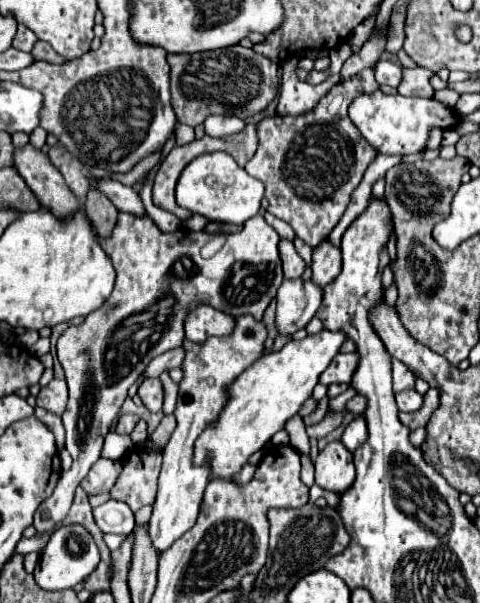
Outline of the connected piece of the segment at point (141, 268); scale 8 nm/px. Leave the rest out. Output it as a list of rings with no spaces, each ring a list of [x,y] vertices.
[[[121,211],[119,223],[111,235],[111,239],[99,239],[103,249],[113,261],[113,267],[117,271],[117,281],[111,297],[93,313],[85,317],[81,325],[71,325],[57,341],[57,357],[65,371],[67,387],[69,387],[69,399],[67,409],[63,413],[63,425],[67,431],[67,443],[65,449],[73,457],[73,465],[69,471],[61,473],[59,483],[49,499],[45,499],[39,505],[39,511],[35,511],[33,527],[37,529],[37,535],[55,531],[63,525],[63,519],[73,503],[73,493],[81,479],[87,475],[91,465],[101,457],[101,449],[105,443],[105,437],[115,423],[119,409],[127,397],[127,389],[135,383],[135,379],[143,373],[143,367],[163,351],[169,351],[173,347],[179,347],[183,341],[183,319],[187,317],[187,311],[195,309],[199,303],[211,303],[219,311],[227,311],[233,317],[251,313],[255,319],[263,317],[263,311],[269,307],[269,303],[275,299],[277,287],[283,281],[281,271],[281,259],[277,251],[279,235],[277,231],[263,219],[263,215],[251,217],[245,227],[239,233],[225,235],[223,247],[209,259],[201,257],[201,247],[211,241],[215,235],[207,231],[187,231],[177,229],[171,233],[161,231],[155,221],[145,213],[141,217]]]

